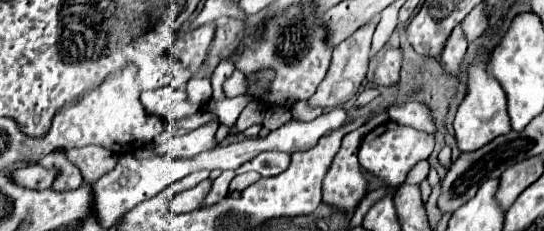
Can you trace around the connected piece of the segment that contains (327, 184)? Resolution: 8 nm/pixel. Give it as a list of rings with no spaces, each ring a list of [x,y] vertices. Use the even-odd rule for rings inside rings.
[[[379,113],[379,115],[375,115],[369,123],[365,123],[365,125],[359,127],[357,131],[347,133],[347,135],[341,139],[341,147],[339,147],[337,155],[333,157],[333,161],[331,161],[329,169],[327,169],[327,175],[325,175],[325,179],[323,179],[323,201],[325,201],[327,205],[331,205],[333,209],[339,209],[339,211],[343,211],[343,213],[351,212],[356,209],[361,199],[363,199],[363,195],[367,193],[369,177],[365,175],[365,171],[361,169],[361,165],[359,165],[359,161],[357,161],[357,149],[359,149],[361,139],[363,139],[373,127],[381,125],[381,123],[387,121],[387,119],[389,119],[389,115]]]

